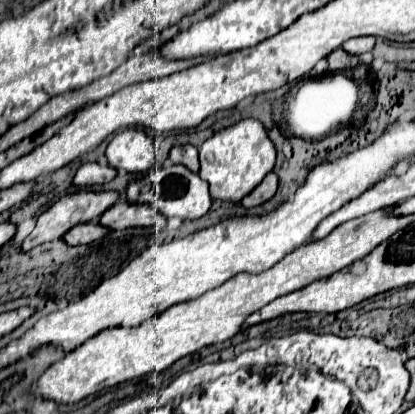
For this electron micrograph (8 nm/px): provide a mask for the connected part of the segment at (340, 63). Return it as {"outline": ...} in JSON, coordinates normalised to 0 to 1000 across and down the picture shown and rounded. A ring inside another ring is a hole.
{"outline":[[[805,123],[790,133],[790,152],[795,152],[795,171],[824,171],[839,162],[858,162],[863,157],[863,138],[858,133],[834,133],[834,123]]]}

